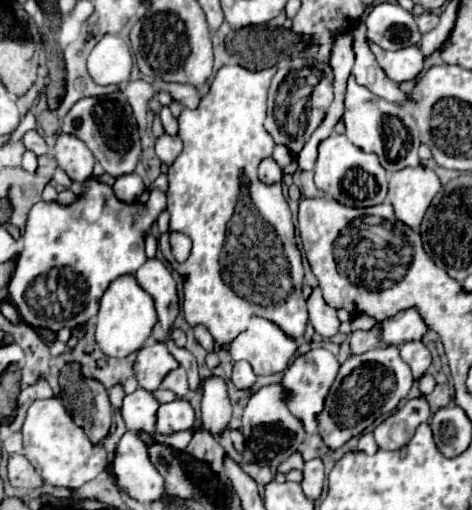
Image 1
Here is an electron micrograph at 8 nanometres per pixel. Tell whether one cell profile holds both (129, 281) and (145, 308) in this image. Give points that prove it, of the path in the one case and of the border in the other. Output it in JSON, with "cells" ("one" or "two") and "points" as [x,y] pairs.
{"cells":"one","points":[[139,296]]}

